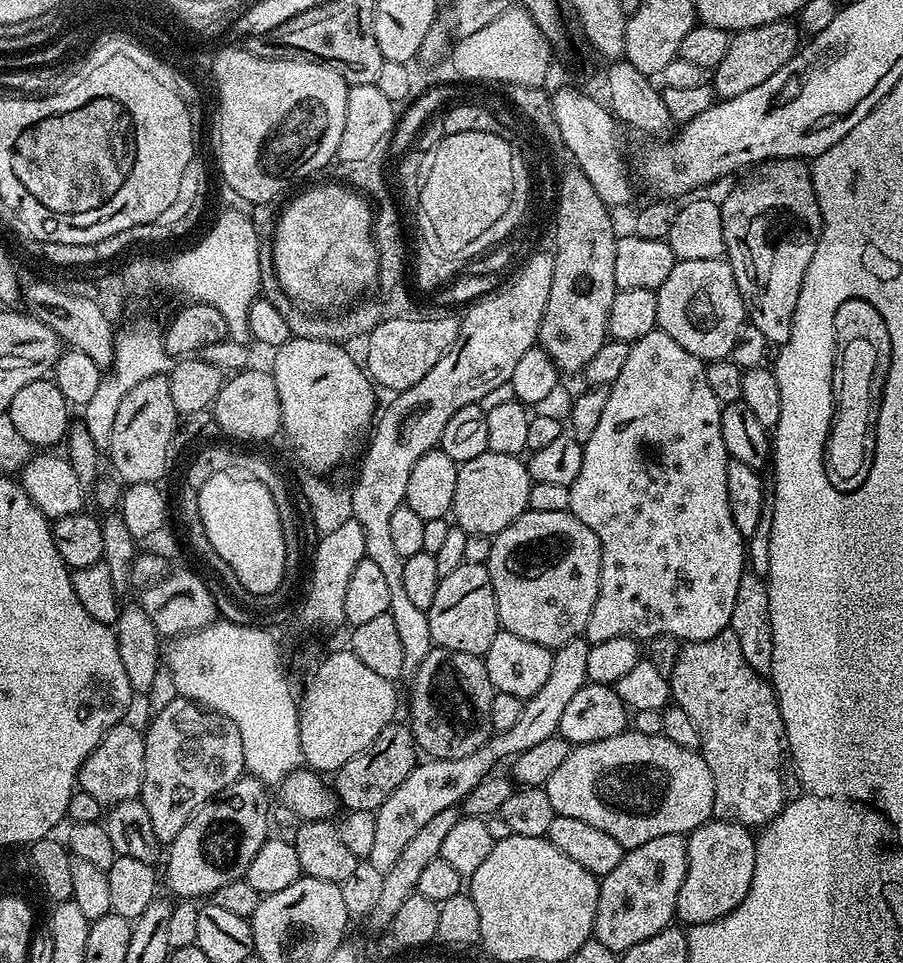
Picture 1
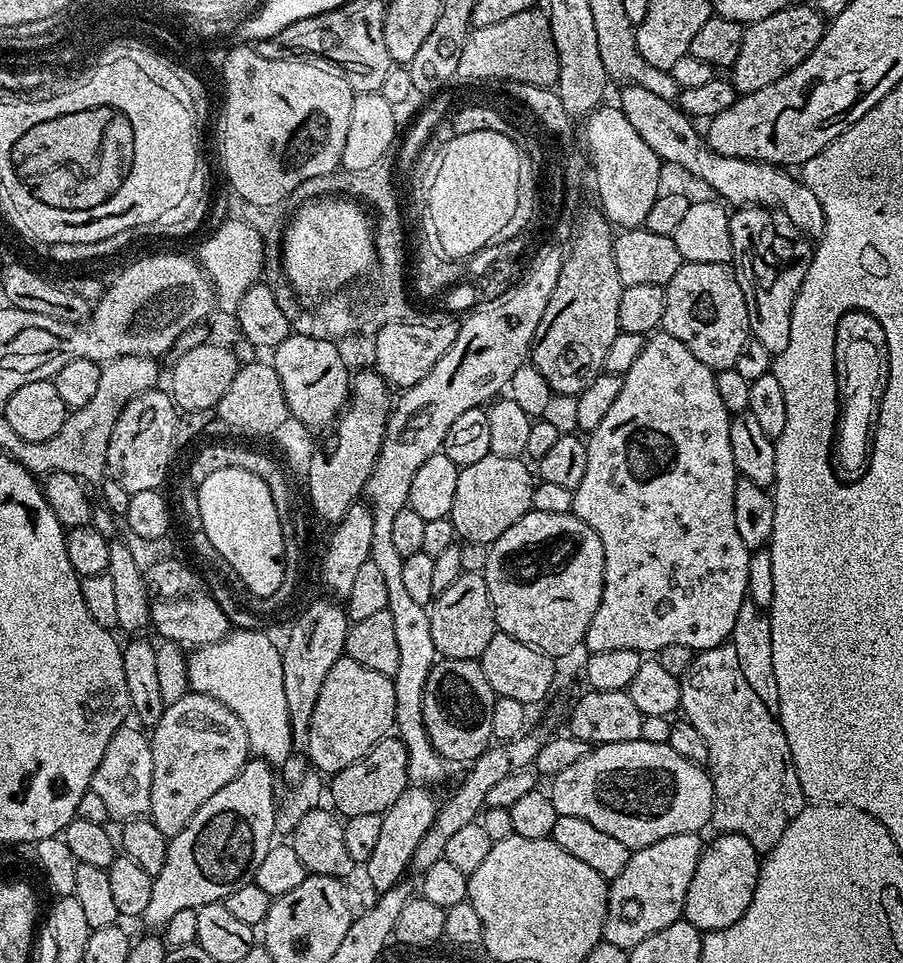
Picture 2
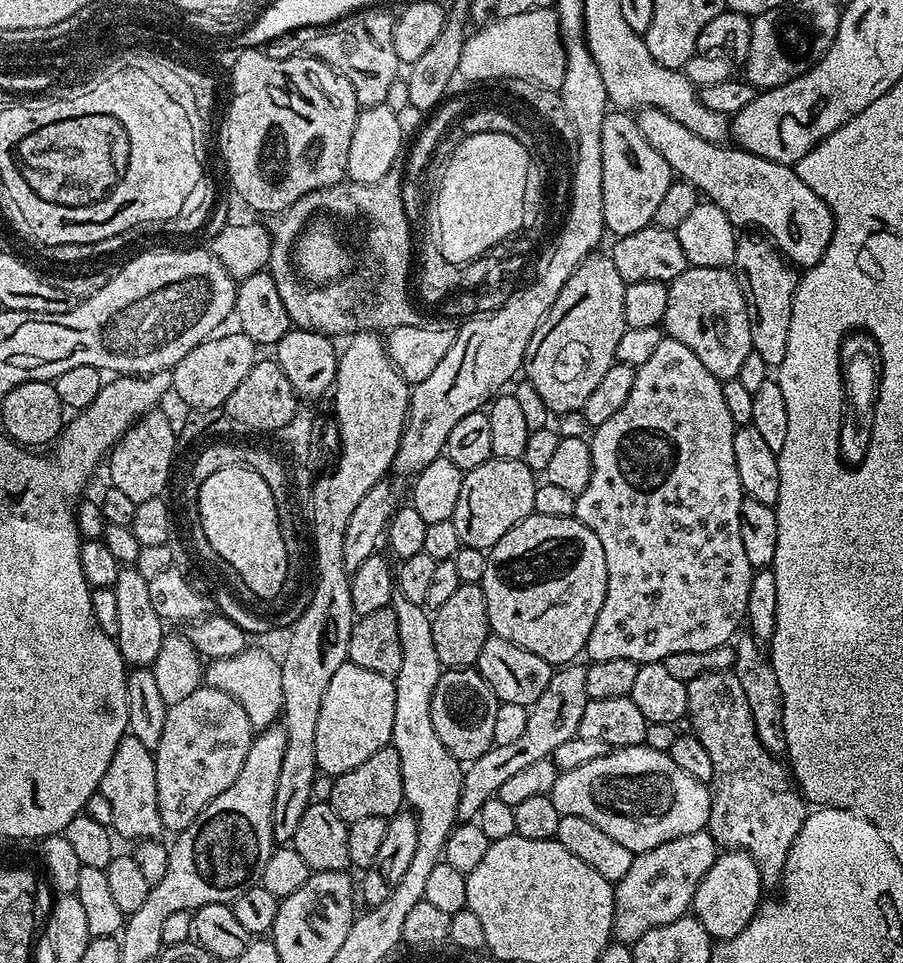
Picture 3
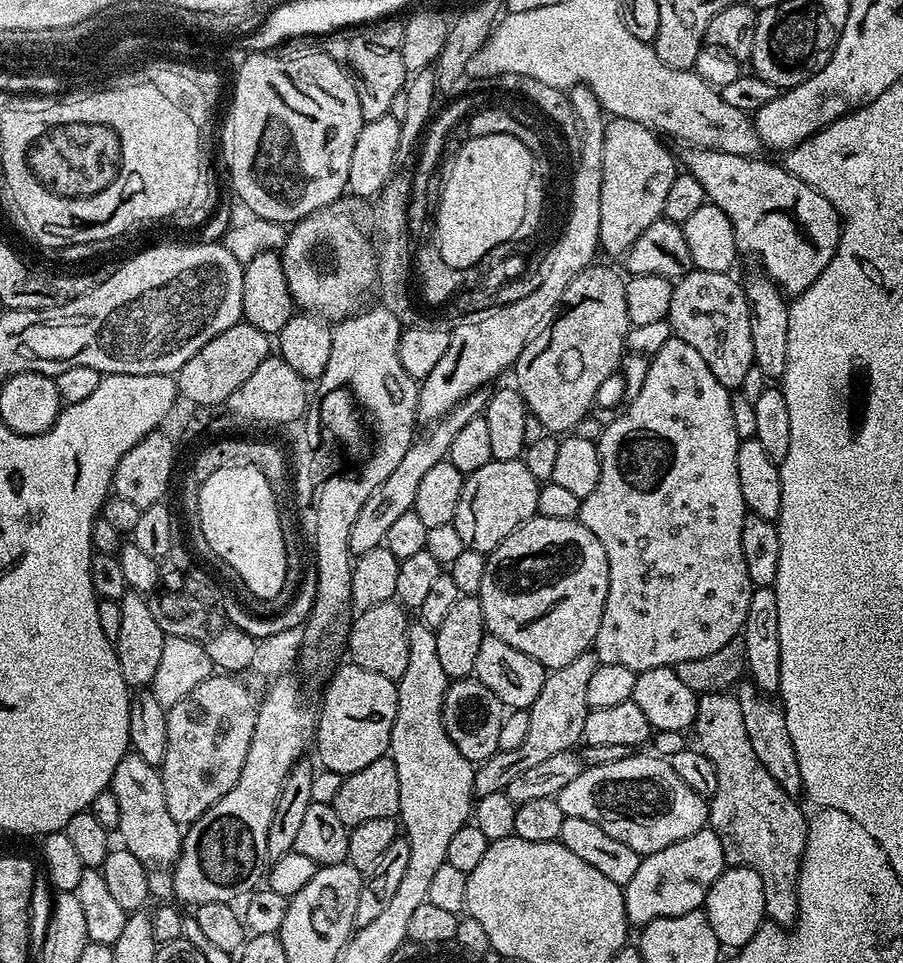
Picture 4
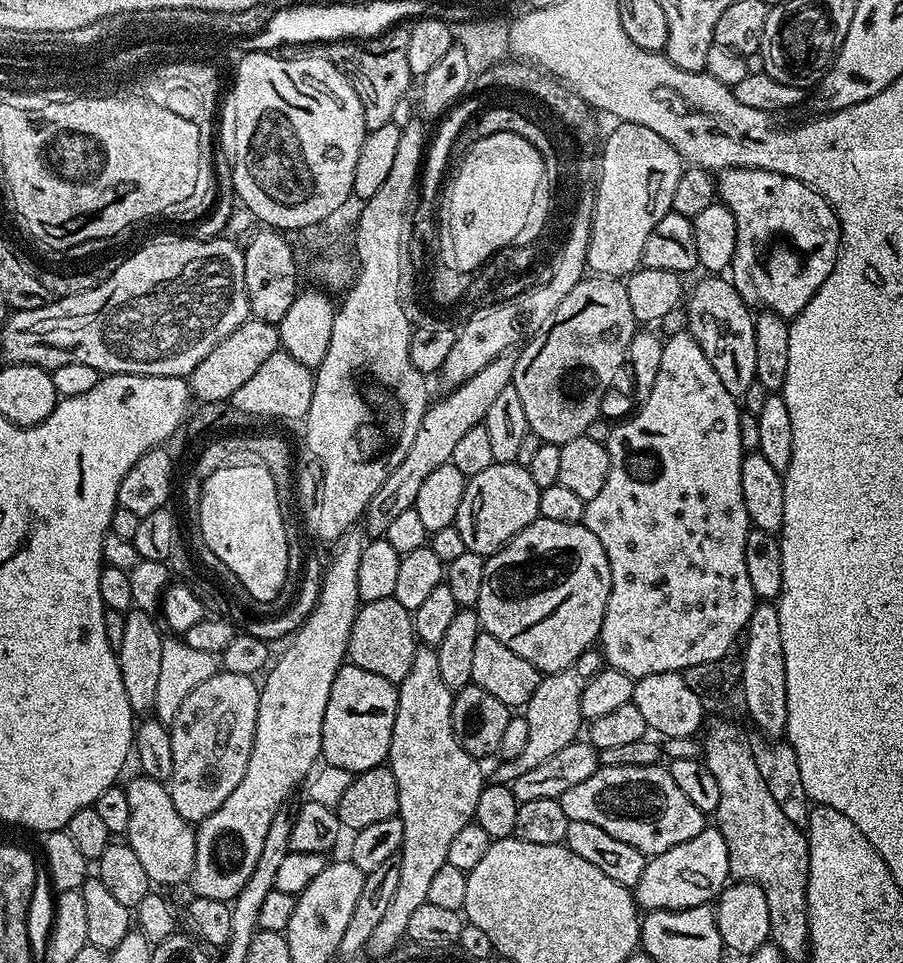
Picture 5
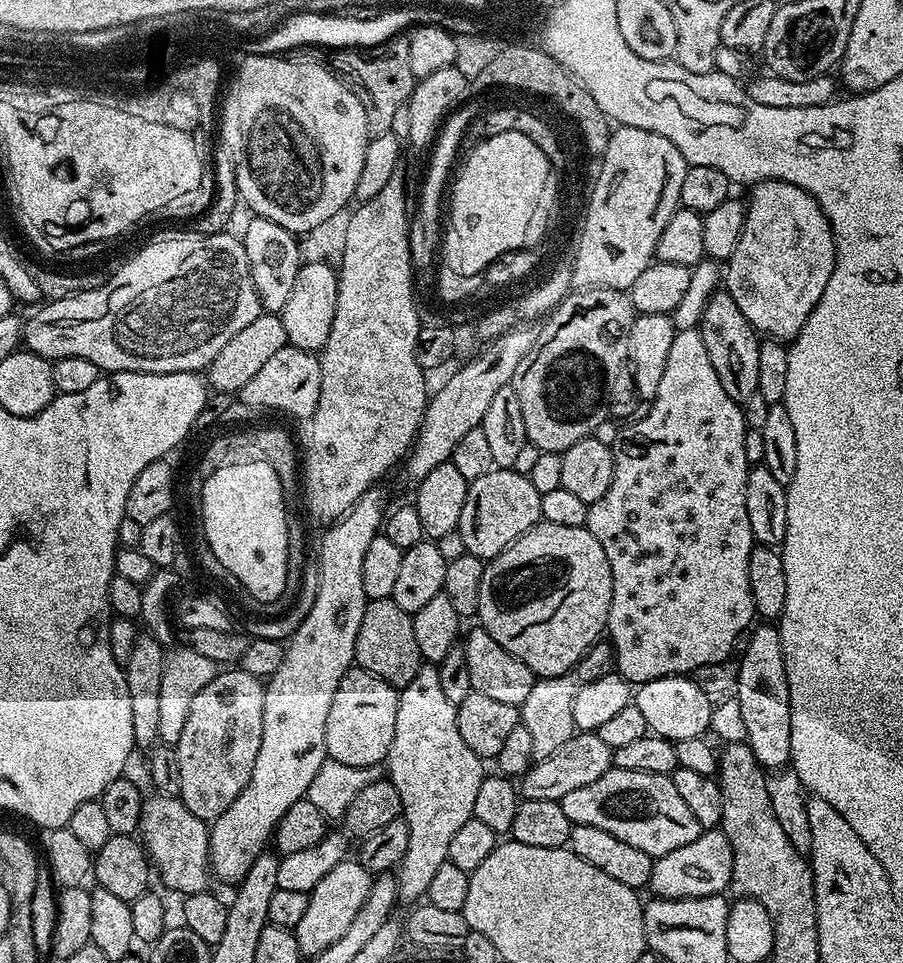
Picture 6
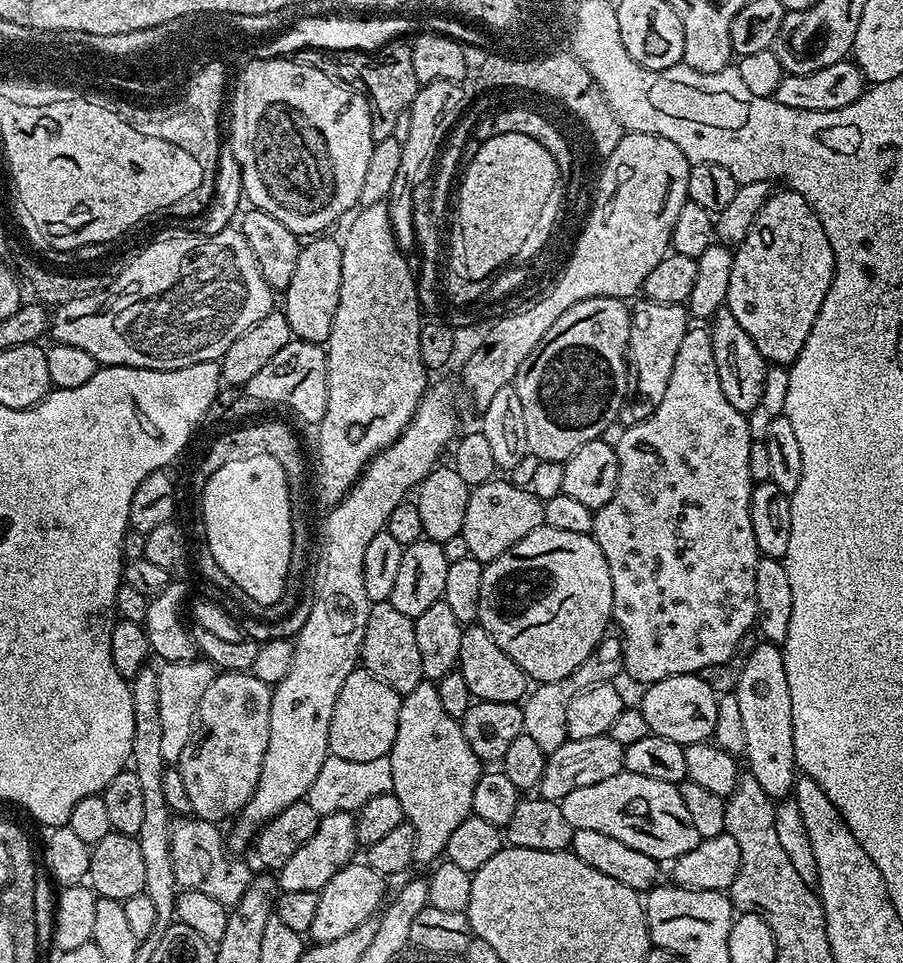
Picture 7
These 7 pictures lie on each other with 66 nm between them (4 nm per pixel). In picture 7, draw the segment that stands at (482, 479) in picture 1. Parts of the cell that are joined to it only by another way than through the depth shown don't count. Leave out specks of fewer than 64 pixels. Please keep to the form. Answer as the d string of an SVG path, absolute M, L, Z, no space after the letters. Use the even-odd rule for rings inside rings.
M493 478L484 484L475 485L469 491L466 502L466 518L462 522L460 535L466 538L468 555L489 564L498 554L506 554L510 546L522 542L530 530L544 523L544 501L540 500L527 487L519 488L508 480Z

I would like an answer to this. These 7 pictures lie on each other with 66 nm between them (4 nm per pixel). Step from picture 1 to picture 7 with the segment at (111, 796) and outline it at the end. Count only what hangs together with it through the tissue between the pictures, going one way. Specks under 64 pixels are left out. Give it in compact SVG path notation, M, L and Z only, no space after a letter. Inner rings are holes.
M184 814L173 819L170 830L170 862L174 864L176 887L180 890L202 890L214 902L222 902L226 906L234 905L242 894L246 894L246 886L250 886L254 875L248 869L244 858L233 858L225 837L211 820L201 820L192 814Z

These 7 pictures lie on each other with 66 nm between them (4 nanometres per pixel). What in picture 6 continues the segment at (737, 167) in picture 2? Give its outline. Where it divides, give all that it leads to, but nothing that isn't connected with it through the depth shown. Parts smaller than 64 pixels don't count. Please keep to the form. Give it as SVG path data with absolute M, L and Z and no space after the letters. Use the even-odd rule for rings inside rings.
M761 180L760 183L751 185L749 192L752 193L746 196L748 217L744 223L742 238L738 242L738 246L734 246L734 254L726 262L726 271L722 276L722 284L730 294L730 298L734 298L738 310L742 310L742 315L746 317L746 322L750 322L750 326L756 329L761 337L781 342L791 342L796 339L796 336L802 330L802 326L806 326L806 318L810 318L814 306L818 306L818 298L822 298L822 290L826 290L826 282L830 282L830 274L836 265L836 239L822 206L813 196L806 194L806 190L781 180Z

